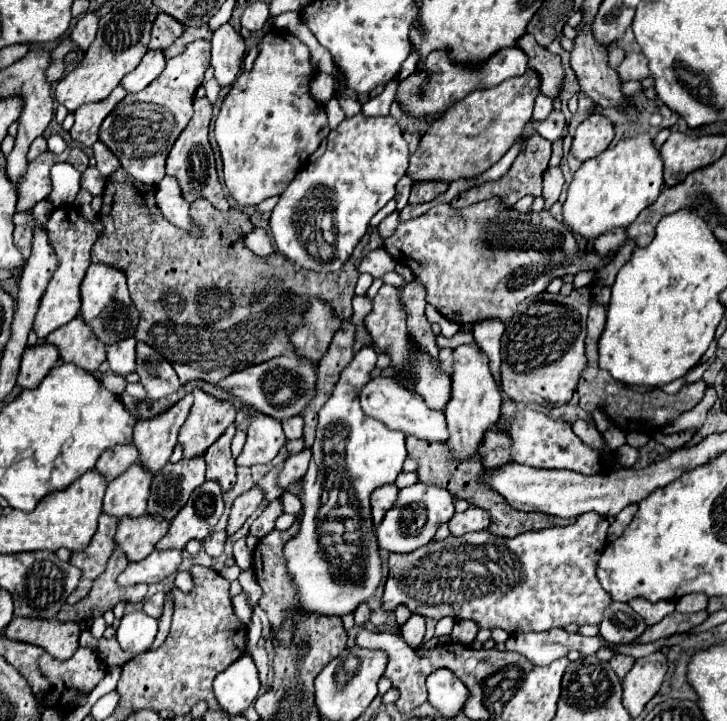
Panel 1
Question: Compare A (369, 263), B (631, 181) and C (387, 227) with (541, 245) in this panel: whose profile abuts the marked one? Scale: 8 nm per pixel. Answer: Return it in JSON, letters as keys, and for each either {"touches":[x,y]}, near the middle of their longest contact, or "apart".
{"A":{"touches":[390,255]},"B":{"touches":[571,230]},"C":{"touches":[393,232]}}

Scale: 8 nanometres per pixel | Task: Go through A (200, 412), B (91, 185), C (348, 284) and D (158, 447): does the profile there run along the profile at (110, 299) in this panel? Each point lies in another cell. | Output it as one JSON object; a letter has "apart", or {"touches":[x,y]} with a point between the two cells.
{"A":"apart","B":"apart","C":{"touches":[127,287]},"D":"apart"}

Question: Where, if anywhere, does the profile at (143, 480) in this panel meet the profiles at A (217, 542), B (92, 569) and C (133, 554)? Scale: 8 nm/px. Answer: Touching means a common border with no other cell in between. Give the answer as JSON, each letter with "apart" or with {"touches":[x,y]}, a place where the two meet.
{"A":"apart","B":{"touches":[111,515]},"C":{"touches":[132,515]}}

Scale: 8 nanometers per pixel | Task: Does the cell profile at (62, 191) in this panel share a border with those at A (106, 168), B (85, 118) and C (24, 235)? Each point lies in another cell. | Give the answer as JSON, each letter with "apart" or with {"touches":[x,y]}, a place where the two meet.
{"A":"apart","B":"apart","C":"apart"}

